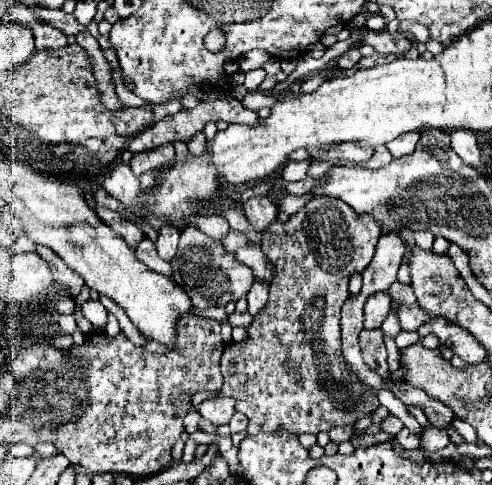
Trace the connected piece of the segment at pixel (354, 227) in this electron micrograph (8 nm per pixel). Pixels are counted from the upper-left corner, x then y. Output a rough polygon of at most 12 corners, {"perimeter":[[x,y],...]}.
{"perimeter":[[309,200],[263,230],[269,302],[221,356],[249,436],[379,406],[341,360],[379,224]]}

